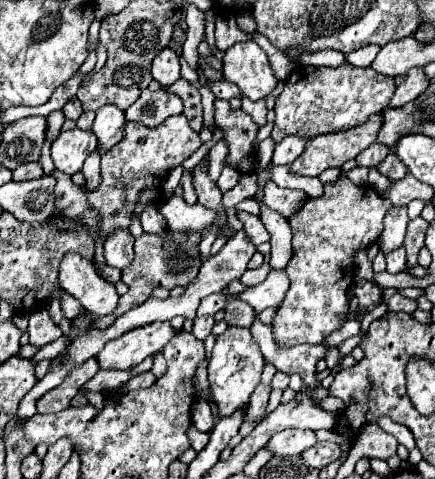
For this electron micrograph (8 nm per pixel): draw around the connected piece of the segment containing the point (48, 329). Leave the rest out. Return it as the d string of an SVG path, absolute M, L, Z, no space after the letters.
M43 308L31 312L27 332L29 332L29 342L31 342L33 346L39 346L39 348L63 336L63 332L61 332L61 328L57 326L57 322L55 322L55 320L49 316L49 312L43 310Z

